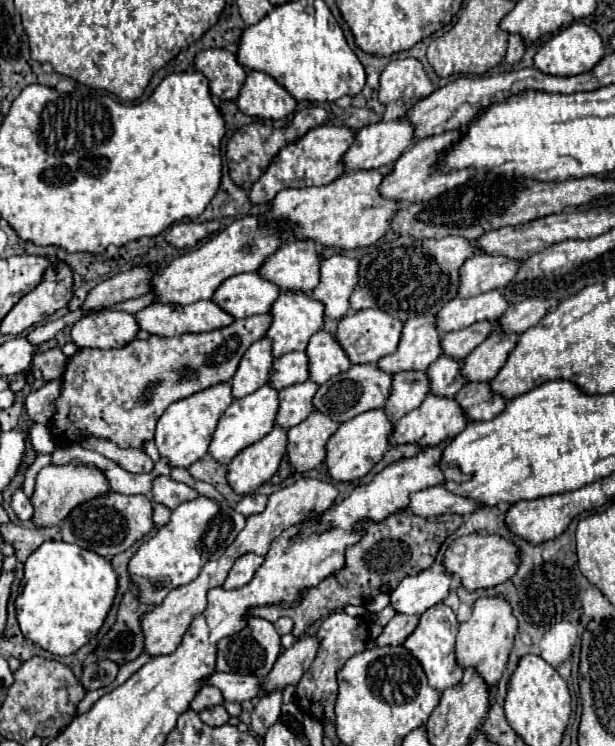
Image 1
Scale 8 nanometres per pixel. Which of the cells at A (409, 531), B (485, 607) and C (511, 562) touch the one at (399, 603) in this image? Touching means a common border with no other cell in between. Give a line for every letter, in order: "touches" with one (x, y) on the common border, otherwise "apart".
A: touches (410, 575)
B: apart
C: touches (448, 571)

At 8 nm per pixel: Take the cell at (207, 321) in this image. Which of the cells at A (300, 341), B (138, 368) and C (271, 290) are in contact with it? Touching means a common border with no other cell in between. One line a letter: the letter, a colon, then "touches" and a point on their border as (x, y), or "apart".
A: apart
B: touches (193, 332)
C: touches (222, 309)

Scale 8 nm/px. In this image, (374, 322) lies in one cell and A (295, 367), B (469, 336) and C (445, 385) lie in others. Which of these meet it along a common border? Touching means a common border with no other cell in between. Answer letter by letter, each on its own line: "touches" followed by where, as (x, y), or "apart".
A: apart
B: apart
C: apart

